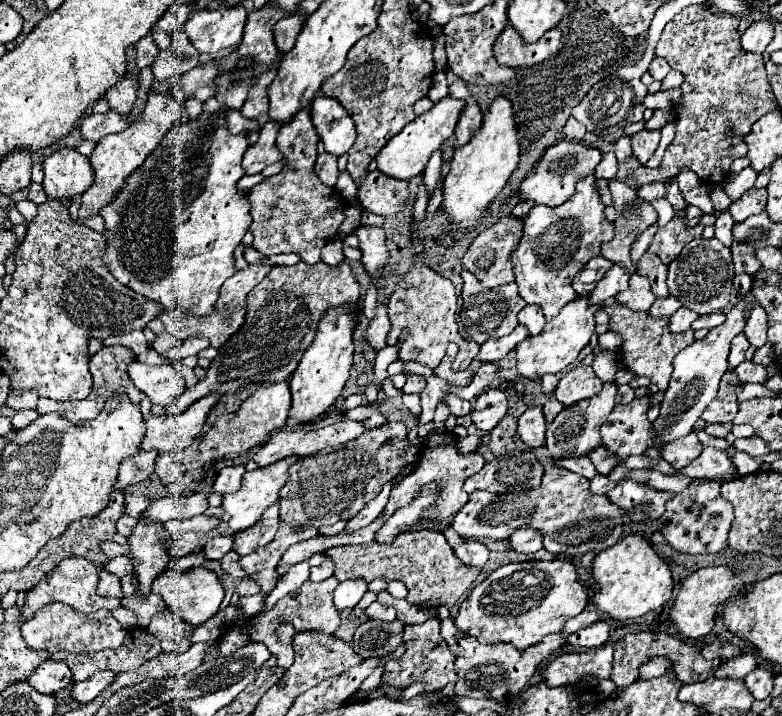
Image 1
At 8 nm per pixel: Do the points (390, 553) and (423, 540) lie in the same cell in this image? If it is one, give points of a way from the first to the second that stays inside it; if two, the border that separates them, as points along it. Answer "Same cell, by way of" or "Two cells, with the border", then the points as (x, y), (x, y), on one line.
Same cell, by way of (408, 550)

